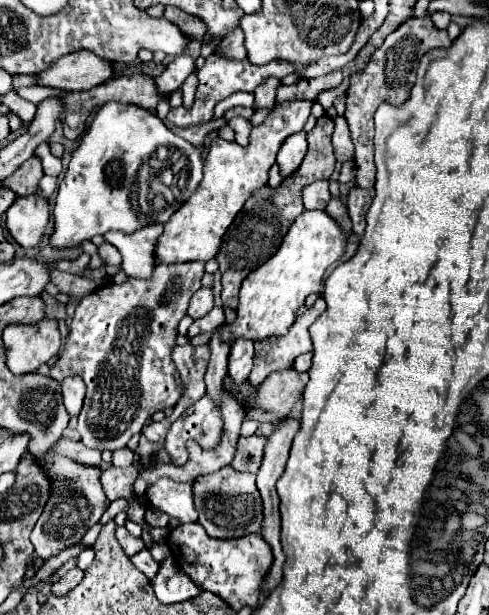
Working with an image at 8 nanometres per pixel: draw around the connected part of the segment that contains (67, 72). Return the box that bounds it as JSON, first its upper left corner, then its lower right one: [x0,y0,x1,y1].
[36,52,112,90]

